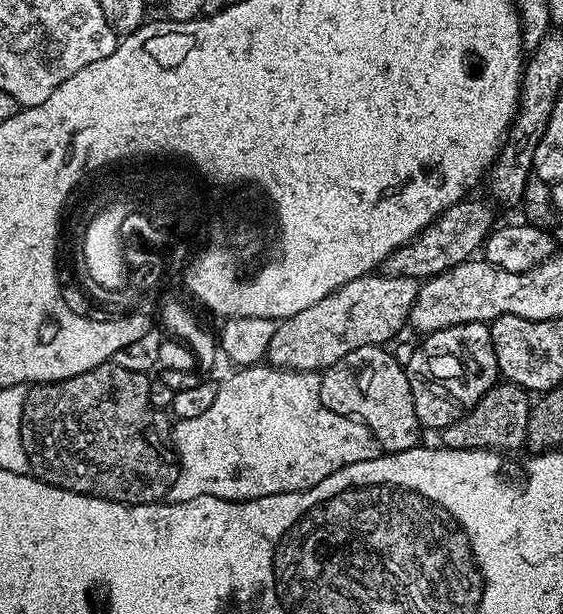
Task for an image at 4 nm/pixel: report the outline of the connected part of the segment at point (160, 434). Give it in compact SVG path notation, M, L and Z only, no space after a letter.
M113 360L104 362L98 368L90 368L90 372L70 376L61 382L41 382L33 385L24 395L24 407L22 408L22 420L20 421L22 448L26 452L26 460L32 477L63 490L84 494L88 498L121 502L127 506L149 506L151 502L167 499L174 480L178 480L180 463L176 456L176 447L172 444L173 423L165 411L156 410L151 406L149 383L148 374L139 374L138 372L130 372L127 368L118 368L118 364Z

